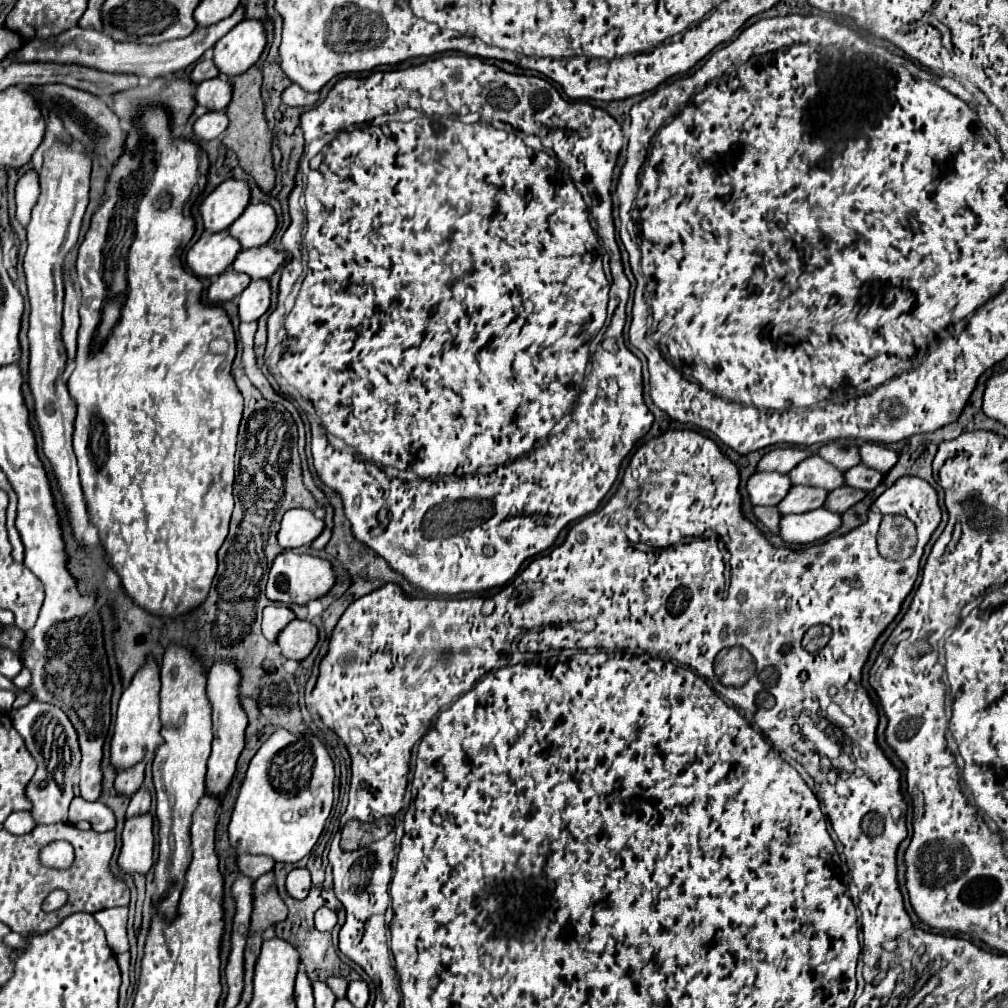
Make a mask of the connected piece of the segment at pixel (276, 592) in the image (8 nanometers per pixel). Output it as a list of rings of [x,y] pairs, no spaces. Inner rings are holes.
[[[283,552],[273,560],[269,580],[267,580],[267,598],[285,604],[307,604],[313,598],[321,598],[331,590],[335,584],[335,574],[327,560],[309,556],[309,554],[295,554]]]

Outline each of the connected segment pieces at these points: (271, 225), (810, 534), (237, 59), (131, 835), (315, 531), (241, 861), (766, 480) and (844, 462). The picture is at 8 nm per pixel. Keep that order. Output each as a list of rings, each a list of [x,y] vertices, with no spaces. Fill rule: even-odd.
[[[249,204],[245,212],[247,214],[241,214],[229,226],[229,234],[241,244],[243,250],[267,244],[277,226],[277,216],[273,208],[269,204]]]
[[[817,508],[807,514],[783,516],[779,522],[779,536],[789,544],[811,544],[815,540],[825,538],[839,526],[841,526],[839,514],[827,508]]]
[[[243,20],[213,48],[213,62],[225,76],[239,76],[249,70],[265,48],[265,32],[261,22]]]
[[[141,814],[129,818],[123,828],[123,846],[117,858],[119,868],[129,874],[147,874],[153,866],[153,818]]]
[[[293,508],[283,514],[277,540],[281,548],[299,548],[311,544],[323,532],[323,520],[315,518],[311,510]]]
[[[239,854],[237,856],[237,868],[243,876],[251,878],[251,880],[257,880],[259,876],[267,874],[273,870],[273,864],[271,858],[263,858],[263,856],[251,856],[251,854]]]
[[[755,472],[747,480],[747,494],[753,506],[775,506],[785,498],[789,488],[791,480],[779,472]]]
[[[831,442],[831,444],[821,446],[817,454],[821,458],[825,458],[829,464],[833,464],[841,472],[845,472],[851,466],[857,466],[859,464],[859,452],[857,452],[857,446],[855,444],[847,444],[845,446],[845,444]]]

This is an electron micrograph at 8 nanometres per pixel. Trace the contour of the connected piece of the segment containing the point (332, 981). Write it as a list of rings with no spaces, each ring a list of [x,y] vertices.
[[[329,978],[327,986],[335,992],[337,998],[345,998],[345,990],[347,990],[347,980],[345,978]]]

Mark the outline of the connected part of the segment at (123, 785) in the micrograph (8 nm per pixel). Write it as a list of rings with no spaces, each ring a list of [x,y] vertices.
[[[139,762],[139,766],[133,766],[131,770],[119,772],[115,778],[115,790],[123,796],[135,794],[143,784],[143,772],[145,772],[145,762]]]

